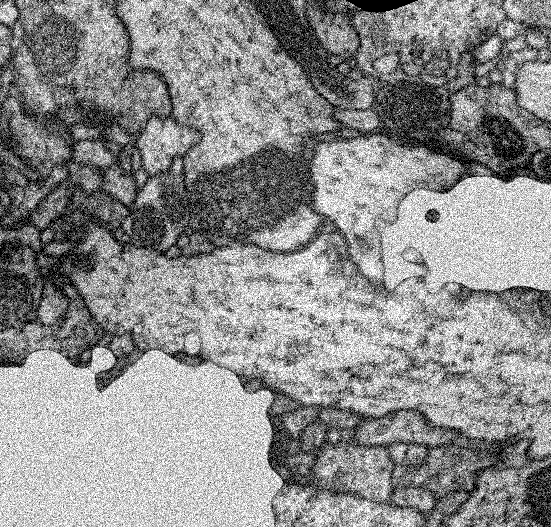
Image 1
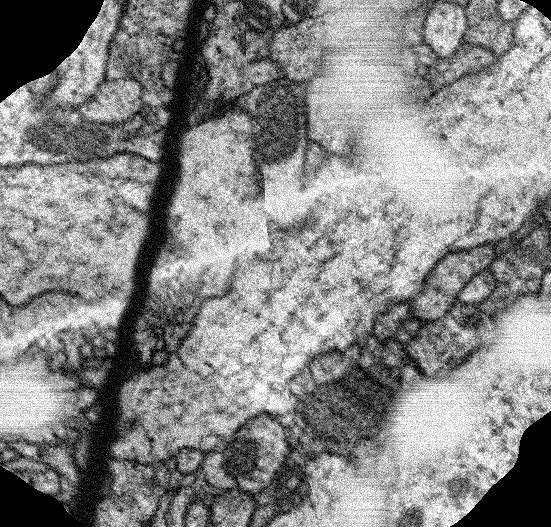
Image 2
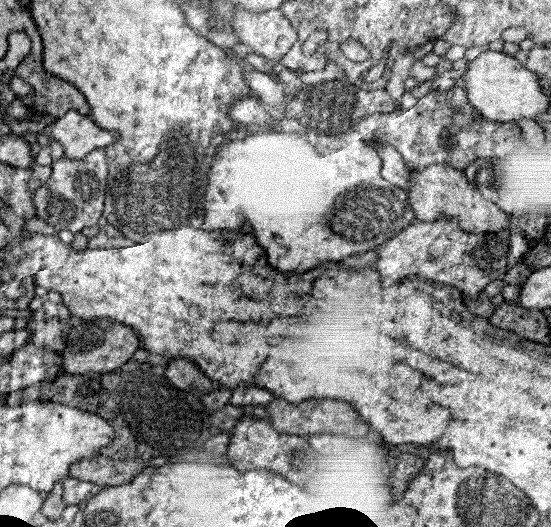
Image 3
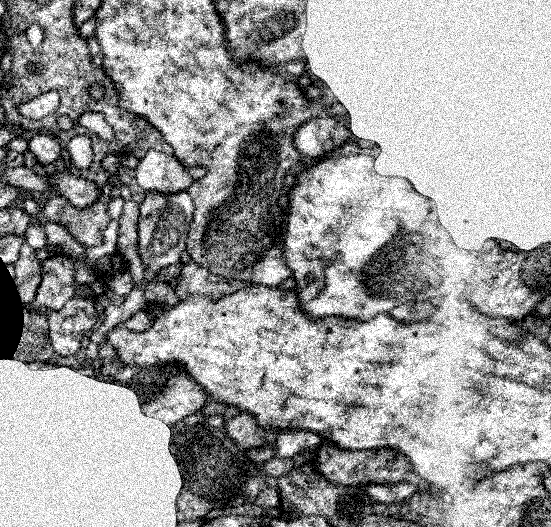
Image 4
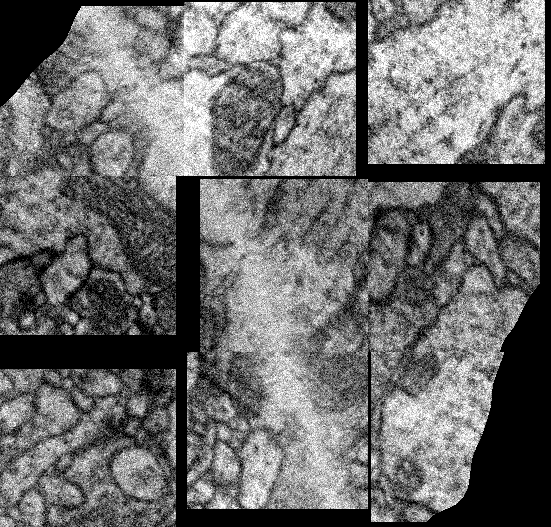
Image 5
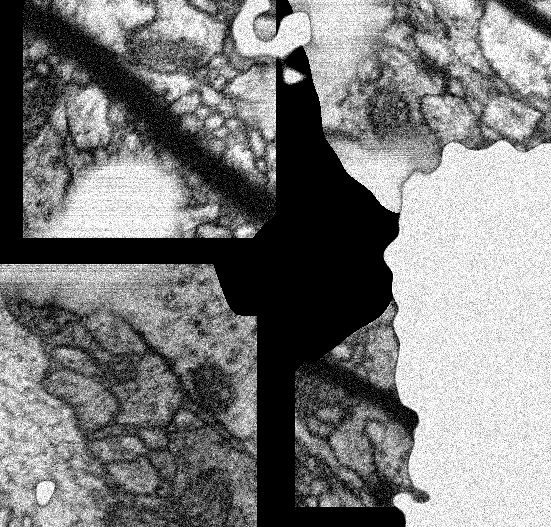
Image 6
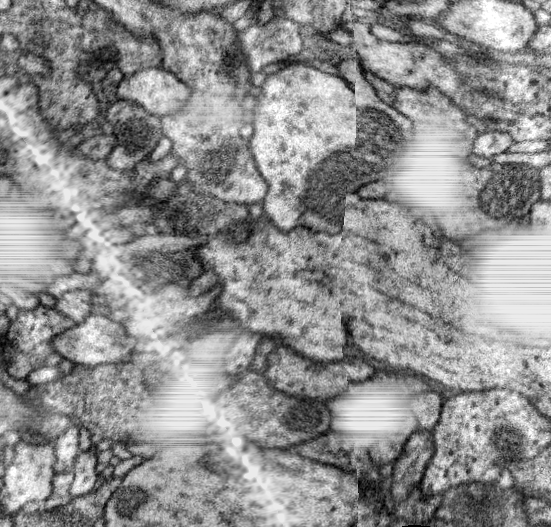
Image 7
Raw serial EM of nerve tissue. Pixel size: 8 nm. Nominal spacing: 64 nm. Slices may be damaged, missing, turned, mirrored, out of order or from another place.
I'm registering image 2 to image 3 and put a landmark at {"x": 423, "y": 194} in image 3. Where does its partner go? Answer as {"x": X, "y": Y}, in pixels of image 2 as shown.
{"x": 285, "y": 67}

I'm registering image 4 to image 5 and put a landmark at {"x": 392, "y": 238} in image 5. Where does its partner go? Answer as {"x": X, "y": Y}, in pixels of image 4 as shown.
{"x": 377, "y": 465}

